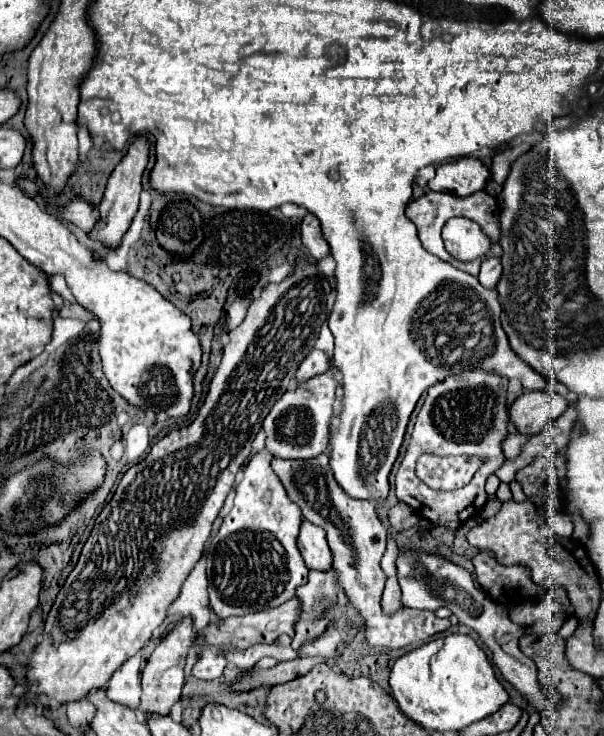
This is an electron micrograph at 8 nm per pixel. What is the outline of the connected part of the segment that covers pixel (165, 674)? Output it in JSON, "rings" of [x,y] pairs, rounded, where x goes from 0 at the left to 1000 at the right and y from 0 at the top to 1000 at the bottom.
{"rings":[[[303,840],[303,845],[296,851],[286,853],[286,859],[280,859],[267,875],[253,883],[253,889],[243,897],[243,905],[233,913],[233,954],[227,959],[227,967],[237,973],[237,978],[250,976],[253,970],[263,973],[276,973],[283,959],[290,954],[300,951],[300,938],[306,929],[306,902],[310,902],[310,891],[316,886],[323,875],[323,859],[320,859],[320,845],[316,840]]]}

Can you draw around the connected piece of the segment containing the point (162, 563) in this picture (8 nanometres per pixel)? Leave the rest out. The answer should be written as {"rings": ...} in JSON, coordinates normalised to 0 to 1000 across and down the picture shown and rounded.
{"rings":[[[502,353],[488,361],[488,370],[469,380],[465,386],[445,386],[432,402],[425,408],[416,410],[412,416],[412,424],[409,424],[409,432],[389,446],[379,451],[379,467],[369,473],[369,486],[366,486],[366,495],[349,516],[349,524],[346,524],[346,535],[339,541],[339,549],[329,554],[329,563],[326,568],[310,579],[310,582],[300,582],[300,584],[286,584],[283,590],[276,590],[273,595],[267,595],[253,609],[250,614],[224,633],[217,633],[187,677],[180,685],[174,685],[171,696],[161,701],[157,707],[157,715],[151,720],[151,728],[147,734],[141,736],[137,747],[134,747],[134,755],[131,755],[131,764],[124,766],[124,772],[118,774],[118,780],[111,783],[101,804],[94,807],[91,813],[91,821],[75,842],[75,856],[71,856],[71,864],[68,864],[68,872],[58,878],[58,886],[55,886],[55,894],[51,899],[45,902],[45,938],[61,927],[61,938],[58,938],[58,946],[68,946],[75,943],[81,948],[81,957],[94,959],[94,957],[111,957],[111,954],[121,954],[121,951],[134,951],[141,948],[151,938],[164,938],[164,935],[174,935],[180,921],[187,918],[187,913],[204,902],[210,899],[217,891],[224,891],[237,878],[240,872],[250,867],[253,856],[273,842],[276,837],[276,826],[280,821],[296,810],[296,802],[300,802],[300,793],[306,791],[306,785],[313,783],[313,777],[320,774],[320,769],[326,766],[326,761],[333,758],[336,753],[336,742],[346,731],[346,723],[349,723],[349,715],[376,677],[376,671],[382,668],[386,663],[386,655],[389,655],[389,647],[396,641],[396,636],[409,628],[412,617],[416,617],[416,601],[422,595],[422,590],[429,587],[439,565],[445,563],[445,557],[452,554],[452,549],[478,530],[478,522],[482,516],[488,514],[488,505],[495,500],[495,495],[505,489],[505,484],[515,478],[515,473],[522,470],[522,462],[528,459],[528,446],[531,440],[541,435],[541,424],[538,424],[538,410],[541,410],[541,399],[548,397],[548,389],[541,383],[541,378],[535,378],[535,372],[525,367],[522,359],[515,359],[512,353]]]}

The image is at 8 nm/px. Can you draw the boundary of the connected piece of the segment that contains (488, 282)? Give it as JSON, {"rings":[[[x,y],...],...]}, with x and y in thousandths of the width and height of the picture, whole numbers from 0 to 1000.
{"rings":[[[806,351],[806,353],[800,353],[790,378],[793,378],[793,383],[803,391],[820,391],[820,386],[829,378],[829,353],[826,351]]]}

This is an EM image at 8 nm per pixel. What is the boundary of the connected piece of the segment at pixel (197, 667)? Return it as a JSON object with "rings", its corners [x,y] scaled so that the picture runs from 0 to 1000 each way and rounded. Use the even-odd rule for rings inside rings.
{"rings":[[[336,880],[326,902],[320,902],[320,910],[316,916],[323,921],[333,921],[333,924],[356,924],[369,916],[369,908],[373,908],[373,894],[369,891],[359,891],[349,880]]]}

